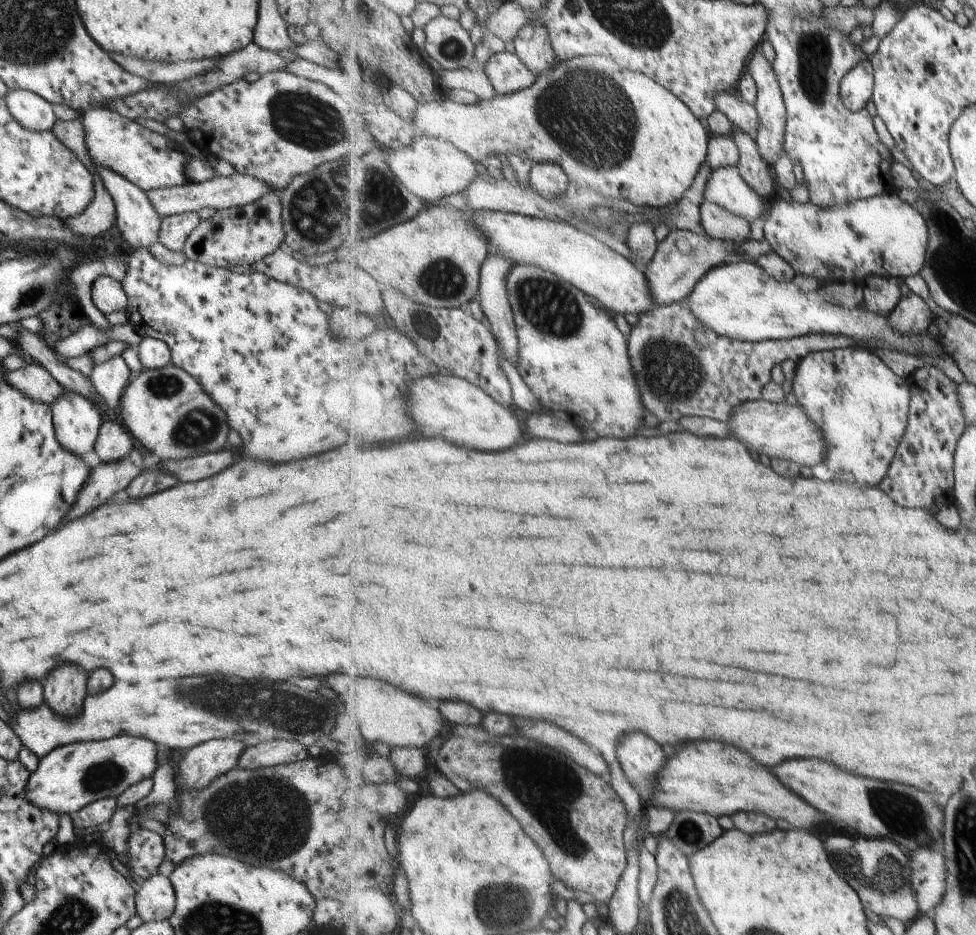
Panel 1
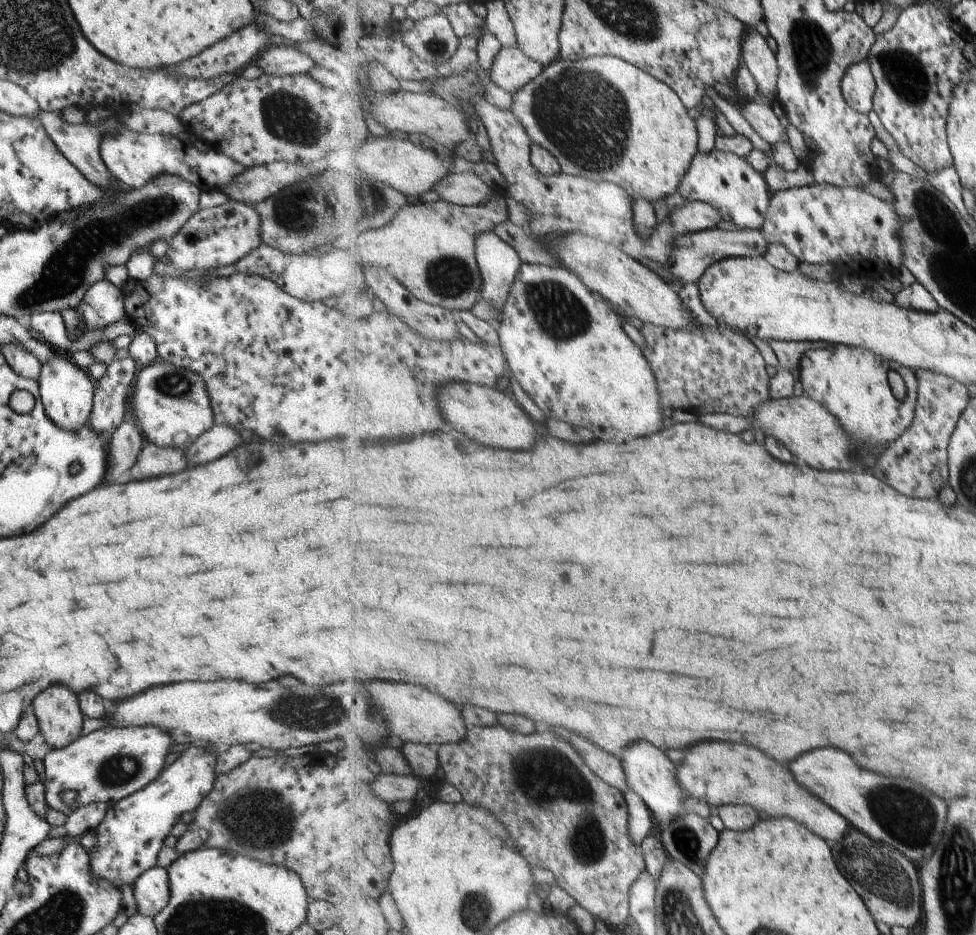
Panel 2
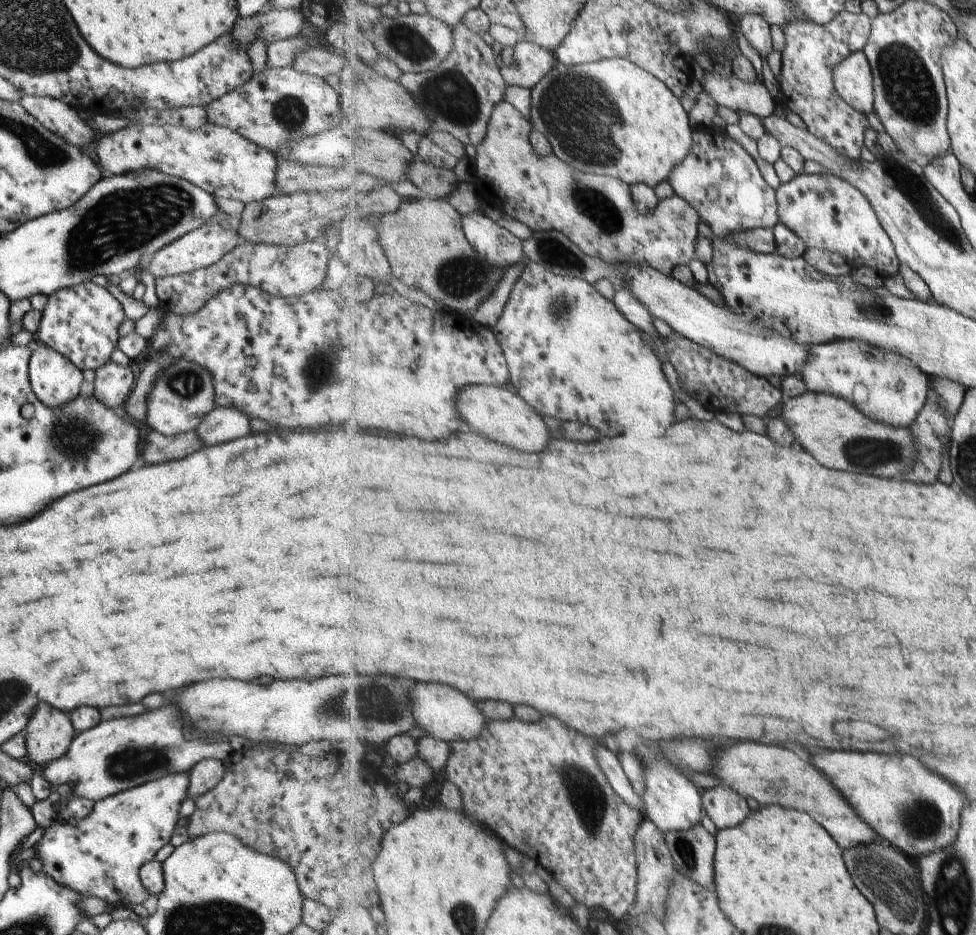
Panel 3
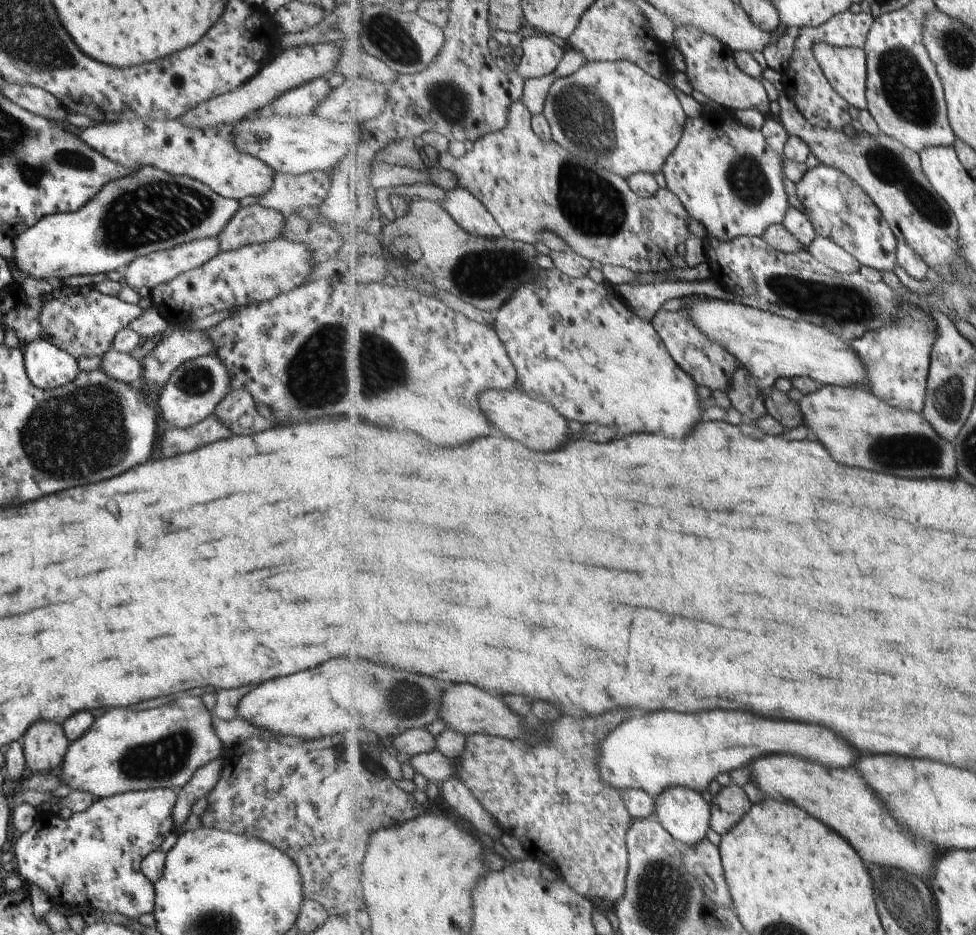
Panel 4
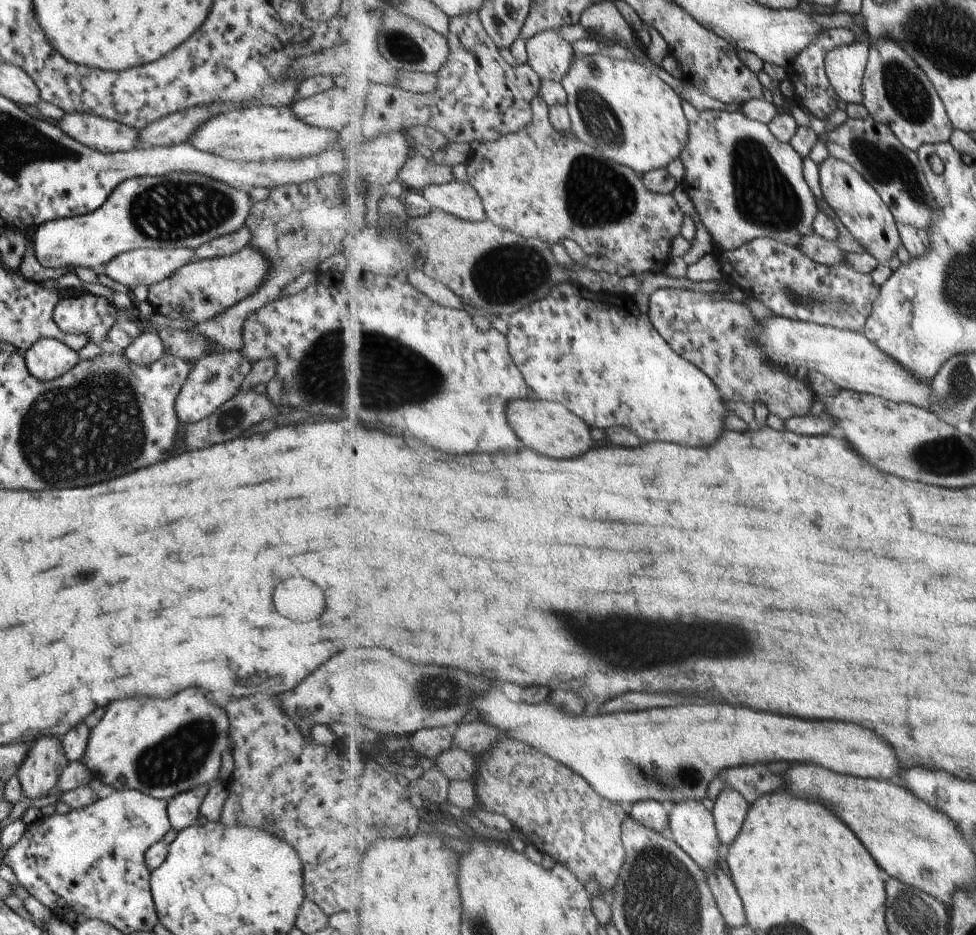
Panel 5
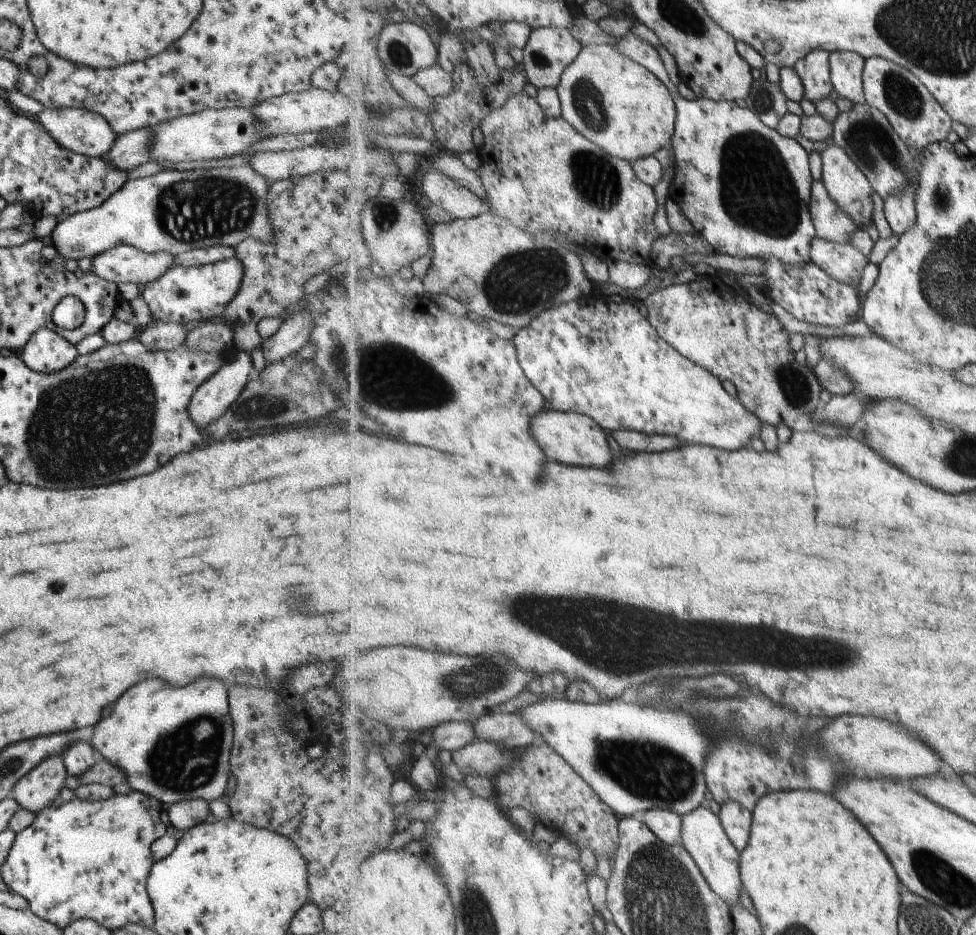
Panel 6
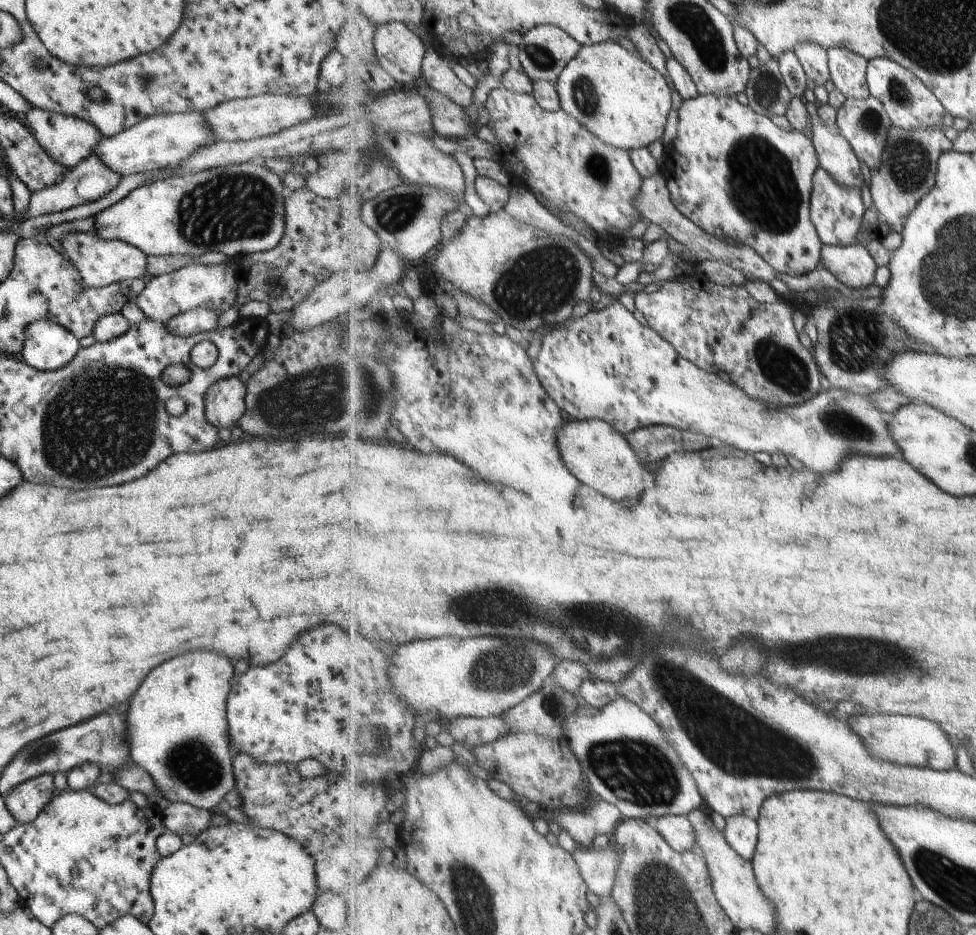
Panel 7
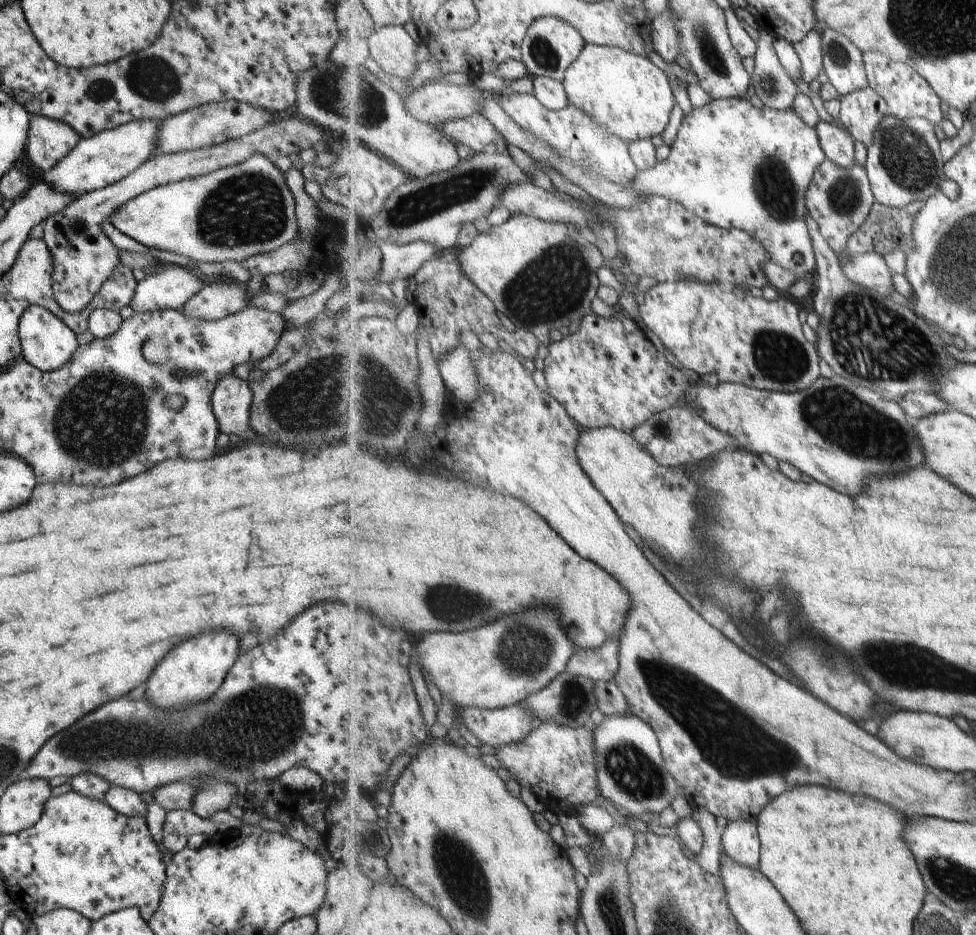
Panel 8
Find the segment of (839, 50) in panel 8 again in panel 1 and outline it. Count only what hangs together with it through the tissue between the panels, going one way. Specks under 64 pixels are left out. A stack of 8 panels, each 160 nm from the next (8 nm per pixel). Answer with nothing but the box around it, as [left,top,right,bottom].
[840,58,875,111]

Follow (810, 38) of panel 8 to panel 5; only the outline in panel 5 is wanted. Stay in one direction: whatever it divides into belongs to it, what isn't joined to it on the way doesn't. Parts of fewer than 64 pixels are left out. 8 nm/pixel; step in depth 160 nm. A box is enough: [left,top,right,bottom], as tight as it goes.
[793,27,857,120]

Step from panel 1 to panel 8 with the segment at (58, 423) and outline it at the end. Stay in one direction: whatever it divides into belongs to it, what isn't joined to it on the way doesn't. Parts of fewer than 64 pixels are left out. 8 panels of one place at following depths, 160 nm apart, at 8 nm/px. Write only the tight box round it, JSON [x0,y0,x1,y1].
[17,305,79,372]

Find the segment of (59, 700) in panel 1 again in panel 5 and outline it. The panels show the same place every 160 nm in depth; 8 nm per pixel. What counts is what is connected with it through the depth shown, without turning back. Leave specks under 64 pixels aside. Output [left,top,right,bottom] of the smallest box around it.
[16,736,67,799]

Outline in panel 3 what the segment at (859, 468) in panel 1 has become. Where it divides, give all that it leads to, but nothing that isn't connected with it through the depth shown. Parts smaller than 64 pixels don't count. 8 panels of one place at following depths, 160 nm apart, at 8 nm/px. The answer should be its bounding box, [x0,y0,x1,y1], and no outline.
[802,340,931,427]

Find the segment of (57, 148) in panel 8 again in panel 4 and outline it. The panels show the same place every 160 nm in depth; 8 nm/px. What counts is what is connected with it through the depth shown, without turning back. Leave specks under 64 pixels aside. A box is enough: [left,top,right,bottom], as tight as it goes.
[79,119,274,200]

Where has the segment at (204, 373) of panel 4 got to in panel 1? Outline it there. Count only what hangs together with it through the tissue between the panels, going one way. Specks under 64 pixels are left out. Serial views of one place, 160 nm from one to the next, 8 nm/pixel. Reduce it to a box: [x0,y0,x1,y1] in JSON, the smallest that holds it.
[118,364,230,462]

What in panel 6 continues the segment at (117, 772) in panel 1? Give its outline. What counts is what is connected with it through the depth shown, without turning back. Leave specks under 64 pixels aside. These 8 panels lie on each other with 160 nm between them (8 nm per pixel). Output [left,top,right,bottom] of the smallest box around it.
[91,678,232,805]

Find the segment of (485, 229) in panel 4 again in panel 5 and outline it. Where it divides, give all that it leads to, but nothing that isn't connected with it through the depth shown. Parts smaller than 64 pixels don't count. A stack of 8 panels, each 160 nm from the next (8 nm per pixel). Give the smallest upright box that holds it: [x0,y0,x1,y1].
[424,181,488,223]

